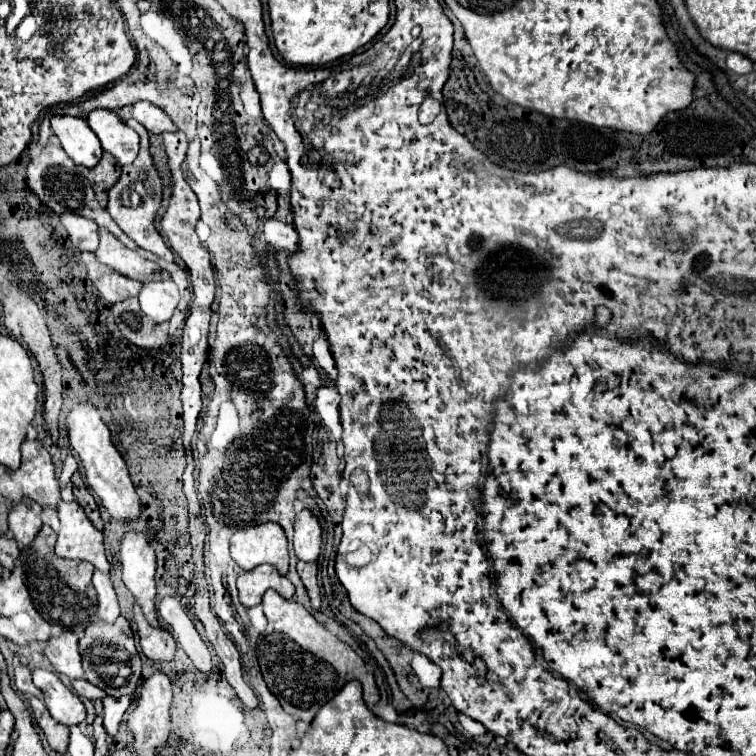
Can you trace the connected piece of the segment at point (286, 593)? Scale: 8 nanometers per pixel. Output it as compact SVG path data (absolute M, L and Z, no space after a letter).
M258 565L238 577L240 603L246 607L260 605L266 589L276 589L286 599L294 595L294 585L288 581L288 577L280 575L274 565Z

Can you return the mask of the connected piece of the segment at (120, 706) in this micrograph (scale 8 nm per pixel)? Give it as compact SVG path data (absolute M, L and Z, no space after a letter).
M106 695L102 699L102 703L104 703L104 727L110 735L116 735L118 725L122 721L122 715L130 707L130 697L128 695L122 695L122 697Z

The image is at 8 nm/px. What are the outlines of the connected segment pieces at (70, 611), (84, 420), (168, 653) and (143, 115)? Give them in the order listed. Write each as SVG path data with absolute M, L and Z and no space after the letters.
M44 525L36 535L36 539L28 545L28 549L20 551L20 559L24 565L24 579L40 617L50 625L62 627L64 631L74 631L80 625L92 623L98 613L96 589L90 581L94 567L86 561L70 561L56 557L54 543L56 533L48 525Z
M80 403L80 405L76 405L70 411L70 417L68 417L68 437L70 437L70 447L82 459L88 487L100 497L100 501L106 507L106 511L114 519L120 519L120 521L124 521L128 525L134 523L140 517L140 511L142 511L140 499L138 499L136 489L134 489L134 485L130 481L126 461L122 459L122 455L118 453L118 449L112 445L110 431L102 423L100 413L92 405Z
M134 605L134 619L136 619L136 625L138 625L142 653L154 663L172 661L174 655L176 655L176 641L174 641L172 633L166 631L166 629L154 629L144 619L144 615L140 613L138 605Z
M136 101L132 105L126 105L120 109L120 117L124 121L128 119L136 119L140 121L150 133L166 133L166 131L176 131L176 125L172 123L172 119L168 117L168 113L164 113L158 105L148 103L148 101Z

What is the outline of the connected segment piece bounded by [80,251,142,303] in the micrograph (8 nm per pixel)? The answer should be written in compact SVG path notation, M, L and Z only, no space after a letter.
M84 251L80 255L82 263L88 267L88 277L90 281L94 283L94 287L100 291L100 295L108 301L108 303L114 303L114 301L124 301L128 297L136 297L142 289L142 283L140 281L134 281L134 279L128 279L124 275L120 275L118 271L102 265L94 253L90 251Z

